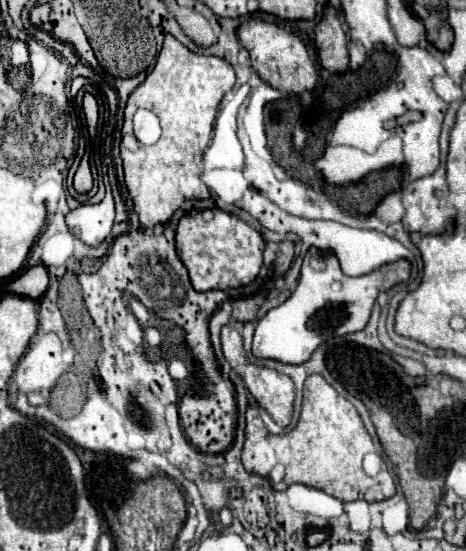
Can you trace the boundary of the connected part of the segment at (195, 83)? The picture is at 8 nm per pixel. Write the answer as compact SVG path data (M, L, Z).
M165 36L153 72L131 92L125 108L125 134L131 134L131 120L139 108L153 110L163 126L163 134L153 146L139 146L135 152L121 146L125 184L139 214L141 228L165 224L185 200L209 198L209 190L201 180L201 158L213 134L219 102L233 84L235 70L229 62L217 56L195 54L175 36Z

